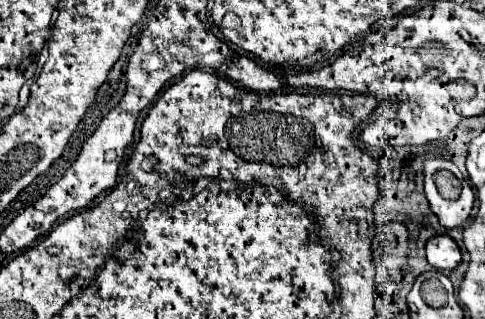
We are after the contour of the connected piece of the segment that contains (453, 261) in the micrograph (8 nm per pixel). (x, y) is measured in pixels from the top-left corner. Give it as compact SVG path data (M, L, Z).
M435 236L427 242L427 260L435 270L455 270L461 262L461 250L451 236Z

